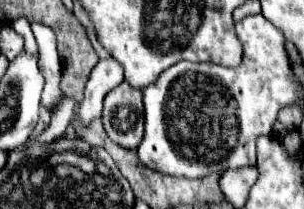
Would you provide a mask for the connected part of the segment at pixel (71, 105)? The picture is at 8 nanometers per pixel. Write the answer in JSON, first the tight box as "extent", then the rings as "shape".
{"extent":[35,97,75,141],"shape":[[[71,97],[63,99],[63,105],[59,105],[59,109],[55,109],[55,113],[51,113],[51,123],[49,127],[35,139],[35,141],[53,141],[55,137],[61,137],[75,113],[75,101]]]}

